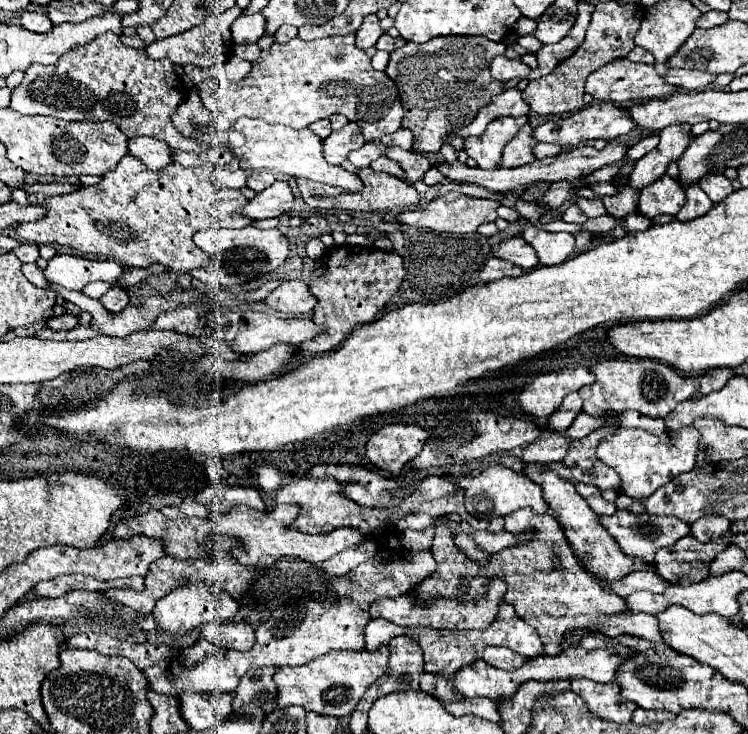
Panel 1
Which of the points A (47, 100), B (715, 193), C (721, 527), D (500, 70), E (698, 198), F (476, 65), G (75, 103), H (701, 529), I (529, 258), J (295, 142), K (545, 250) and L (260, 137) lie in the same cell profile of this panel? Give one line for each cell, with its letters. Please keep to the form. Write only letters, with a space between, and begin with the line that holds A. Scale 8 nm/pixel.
A G
B
C H
D
E
F
I
J L
K

